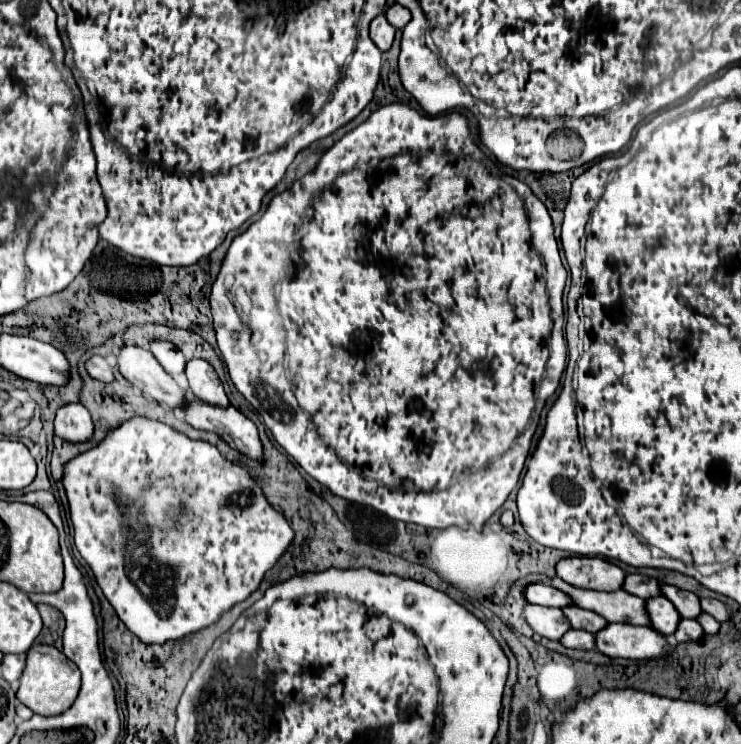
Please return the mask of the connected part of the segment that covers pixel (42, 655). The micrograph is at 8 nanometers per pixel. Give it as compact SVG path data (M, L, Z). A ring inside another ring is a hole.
M35 644L27 652L27 664L19 680L17 698L35 714L55 716L65 712L73 704L79 686L81 686L81 672L61 650L45 644Z

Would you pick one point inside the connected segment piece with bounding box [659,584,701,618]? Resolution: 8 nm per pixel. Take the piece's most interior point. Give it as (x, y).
(687, 604)

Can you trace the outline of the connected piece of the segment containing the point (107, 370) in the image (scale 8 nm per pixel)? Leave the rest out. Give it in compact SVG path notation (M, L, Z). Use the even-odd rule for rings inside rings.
M91 356L85 362L85 370L95 380L101 380L101 382L111 382L113 380L113 368L111 368L111 364L105 358L101 358L101 356Z

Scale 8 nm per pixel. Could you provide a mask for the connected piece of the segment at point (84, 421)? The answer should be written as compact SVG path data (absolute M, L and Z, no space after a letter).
M65 404L55 414L55 434L69 442L85 442L93 434L93 422L85 406Z

